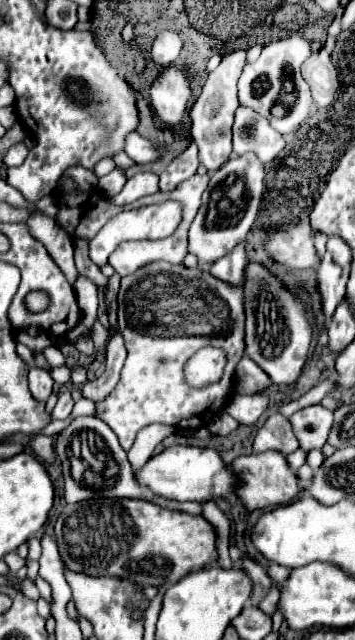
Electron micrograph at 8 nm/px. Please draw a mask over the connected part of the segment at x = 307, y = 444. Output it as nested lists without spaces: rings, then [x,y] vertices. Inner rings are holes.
[[[311,405],[291,415],[291,425],[303,451],[321,449],[333,425],[333,411],[323,405]]]

